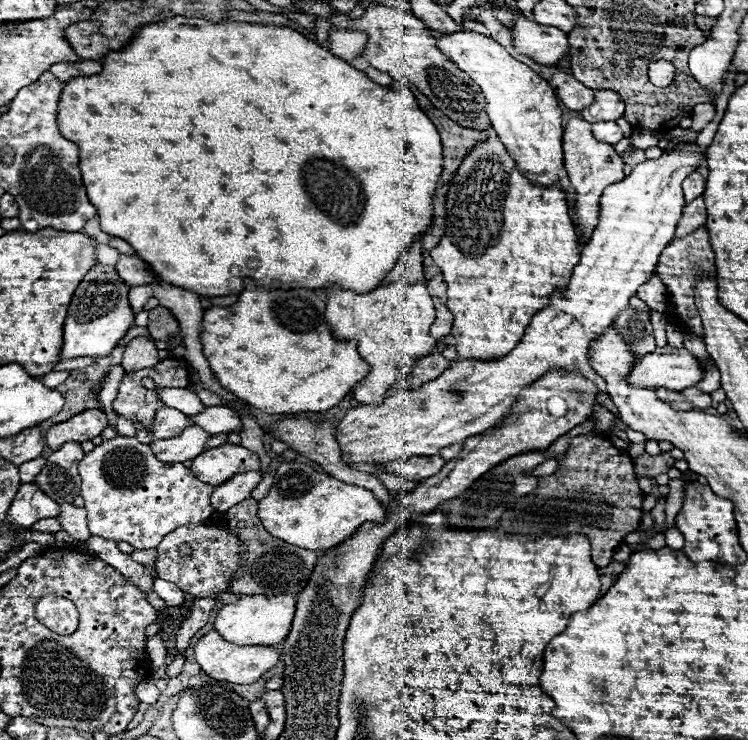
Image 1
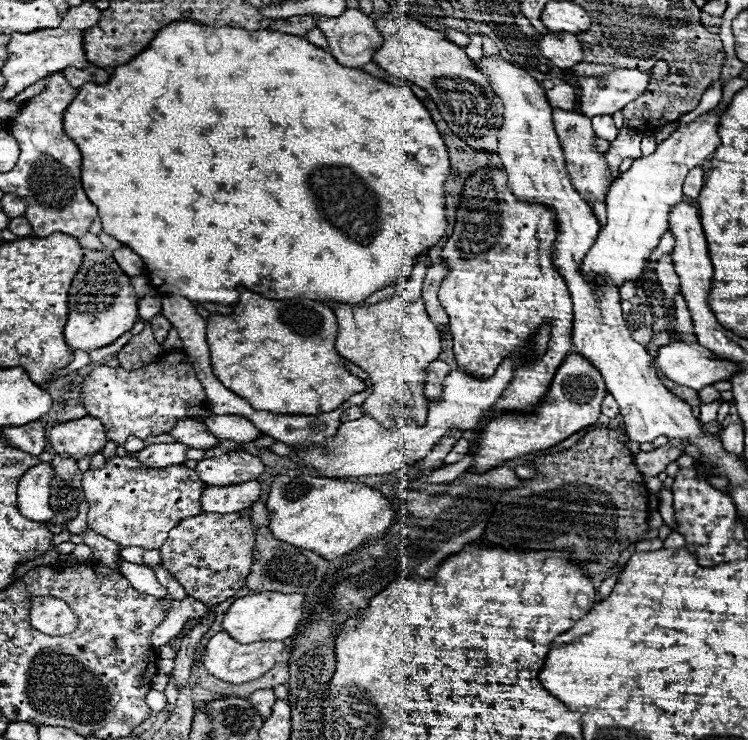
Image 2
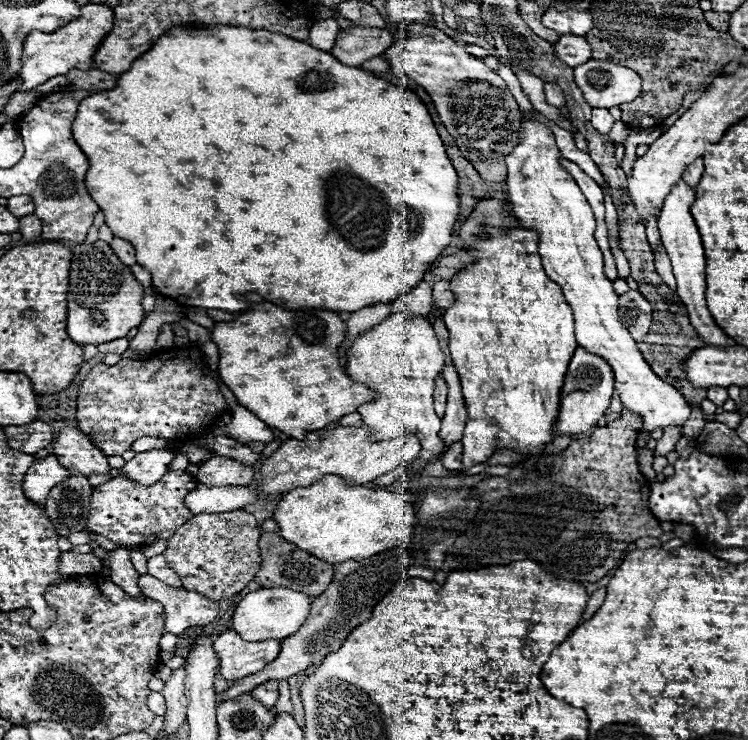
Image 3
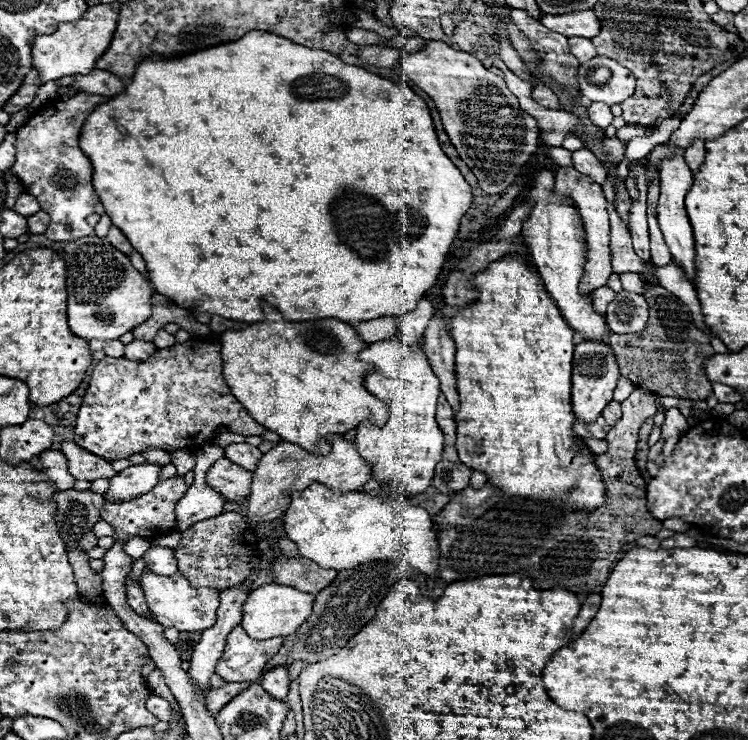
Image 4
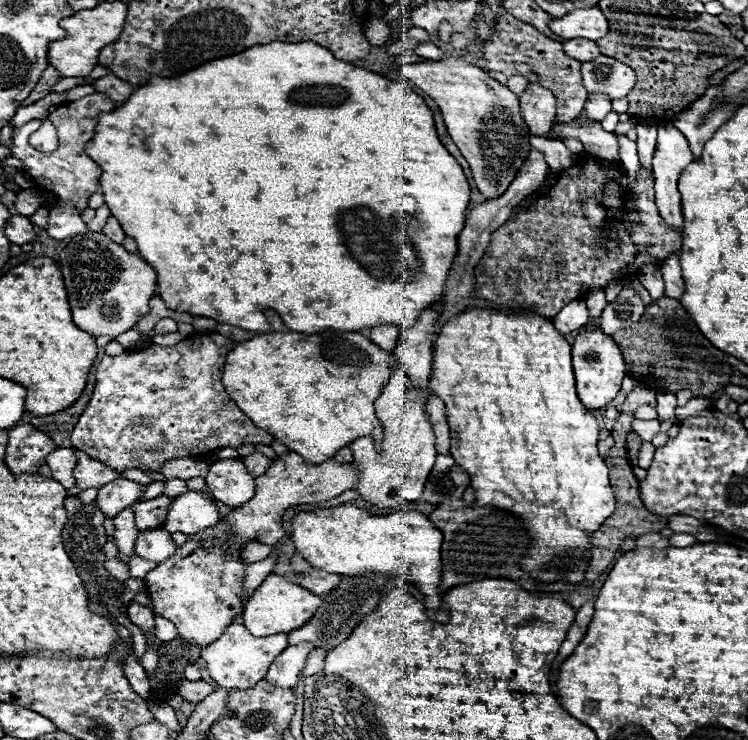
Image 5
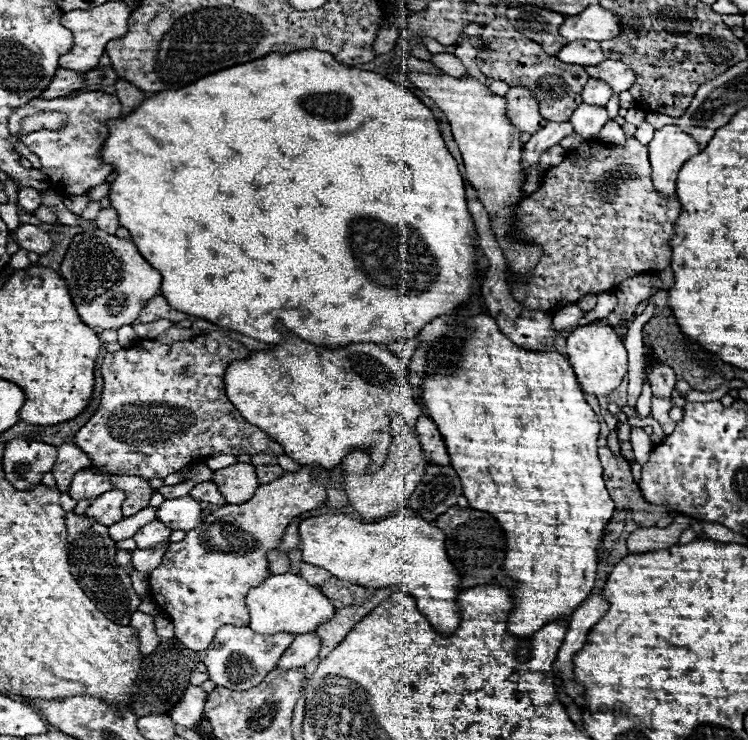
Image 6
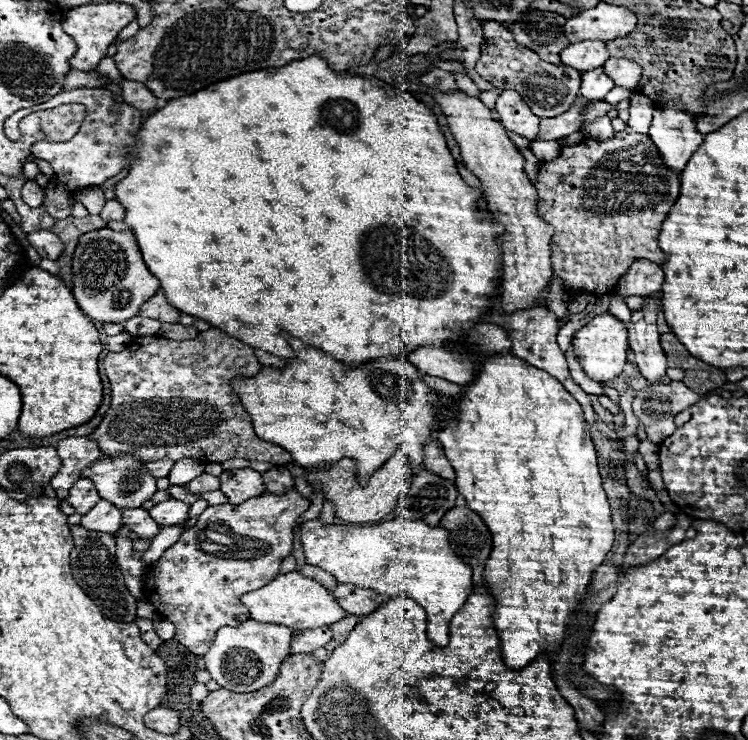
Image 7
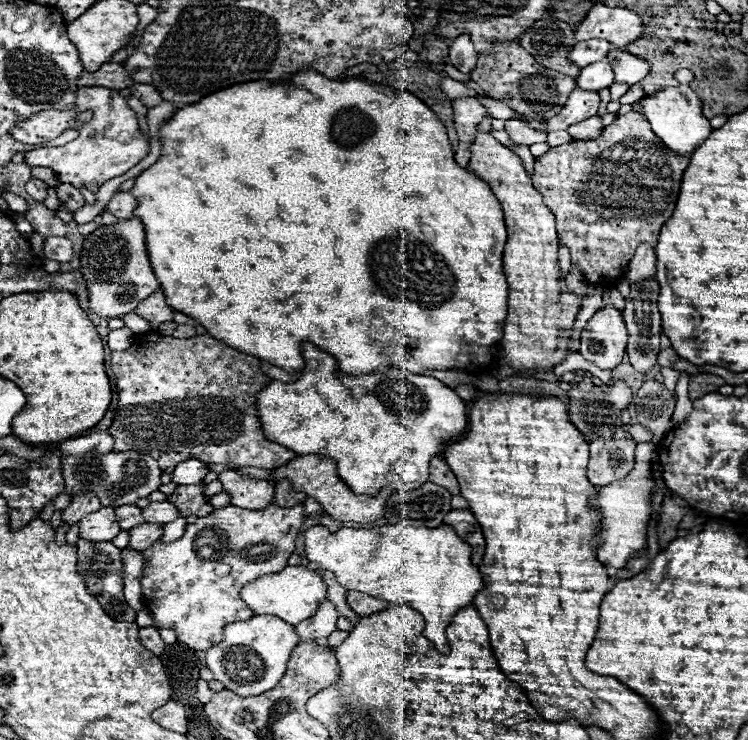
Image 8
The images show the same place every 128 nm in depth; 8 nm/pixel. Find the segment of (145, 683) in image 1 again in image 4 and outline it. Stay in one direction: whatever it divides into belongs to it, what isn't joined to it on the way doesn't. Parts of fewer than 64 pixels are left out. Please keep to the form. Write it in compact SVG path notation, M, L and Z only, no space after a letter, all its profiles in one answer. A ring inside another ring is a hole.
M150 696L150 698L146 700L146 708L148 708L158 720L162 720L162 722L170 722L170 720L172 720L172 708L170 708L170 704L168 704L164 698L160 698L160 696Z

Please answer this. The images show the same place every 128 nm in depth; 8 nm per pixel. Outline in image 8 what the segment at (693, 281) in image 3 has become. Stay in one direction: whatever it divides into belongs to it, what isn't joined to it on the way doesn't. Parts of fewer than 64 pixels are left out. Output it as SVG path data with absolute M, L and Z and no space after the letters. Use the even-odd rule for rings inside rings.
M676 86L676 88L662 88L650 96L640 100L642 112L650 122L654 134L674 152L682 156L690 156L712 132L708 118L702 116L702 102L698 94L690 86Z

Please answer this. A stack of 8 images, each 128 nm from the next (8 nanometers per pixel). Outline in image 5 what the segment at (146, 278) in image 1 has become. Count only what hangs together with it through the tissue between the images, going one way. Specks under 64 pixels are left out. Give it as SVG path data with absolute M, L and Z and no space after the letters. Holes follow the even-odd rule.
M110 216L108 218L108 222L106 222L106 226L104 226L104 230L102 230L110 240L114 240L114 242L118 242L118 244L122 244L122 240L124 240L124 230L120 228L120 224L118 224L118 220L114 218L114 216Z

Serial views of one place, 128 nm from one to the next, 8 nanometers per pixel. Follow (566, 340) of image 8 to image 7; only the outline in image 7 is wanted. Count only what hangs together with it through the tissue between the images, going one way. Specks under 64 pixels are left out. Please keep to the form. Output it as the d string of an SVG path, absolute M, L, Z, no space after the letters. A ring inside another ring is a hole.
M434 92L434 98L450 124L466 168L482 182L488 210L506 226L506 236L502 236L504 294L500 306L506 314L532 310L540 304L538 296L546 290L552 278L550 240L554 228L550 228L550 224L546 224L538 214L538 192L524 172L524 158L516 150L514 142L506 136L504 126L492 120L492 112L478 98L470 98L464 92Z

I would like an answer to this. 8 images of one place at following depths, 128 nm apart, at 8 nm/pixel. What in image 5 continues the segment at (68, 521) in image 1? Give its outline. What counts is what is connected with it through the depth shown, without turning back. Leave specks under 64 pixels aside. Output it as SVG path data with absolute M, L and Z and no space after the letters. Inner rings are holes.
M132 602L132 606L128 608L128 616L132 624L136 624L144 634L154 634L154 614L148 608Z

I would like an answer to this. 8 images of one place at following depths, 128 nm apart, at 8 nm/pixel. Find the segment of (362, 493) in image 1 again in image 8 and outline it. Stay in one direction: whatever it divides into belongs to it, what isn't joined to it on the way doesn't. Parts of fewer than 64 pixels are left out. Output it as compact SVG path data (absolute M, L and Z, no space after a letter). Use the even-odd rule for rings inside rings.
M402 522L368 530L344 526L332 534L326 526L314 526L304 538L308 560L320 570L334 572L346 590L356 590L388 604L408 604L420 612L426 620L424 636L442 654L448 654L446 626L482 590L482 574L470 562L470 546L458 540L454 528L416 528Z

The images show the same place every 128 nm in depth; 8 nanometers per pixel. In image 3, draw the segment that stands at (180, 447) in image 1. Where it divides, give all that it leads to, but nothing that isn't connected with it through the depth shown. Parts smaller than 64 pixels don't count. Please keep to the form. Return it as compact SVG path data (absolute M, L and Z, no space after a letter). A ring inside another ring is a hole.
M152 450L136 454L126 466L120 470L122 476L134 480L136 484L156 484L166 472L168 464L174 460L172 450Z

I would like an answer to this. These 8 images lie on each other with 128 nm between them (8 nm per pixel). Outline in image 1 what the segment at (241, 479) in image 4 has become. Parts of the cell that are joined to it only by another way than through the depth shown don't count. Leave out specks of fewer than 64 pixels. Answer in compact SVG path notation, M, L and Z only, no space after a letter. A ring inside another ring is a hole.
M222 444L218 448L212 448L196 456L192 462L194 476L214 486L224 484L230 476L236 476L238 472L260 472L258 456L236 444Z

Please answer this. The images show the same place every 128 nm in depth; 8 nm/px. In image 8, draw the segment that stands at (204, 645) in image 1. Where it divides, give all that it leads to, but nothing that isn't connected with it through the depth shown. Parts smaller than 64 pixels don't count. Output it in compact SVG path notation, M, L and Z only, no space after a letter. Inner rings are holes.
M268 614L254 616L246 622L234 622L224 628L222 644L206 652L206 666L214 672L214 678L228 690L240 696L258 696L274 688L286 672L288 658L298 644L298 632L284 620Z

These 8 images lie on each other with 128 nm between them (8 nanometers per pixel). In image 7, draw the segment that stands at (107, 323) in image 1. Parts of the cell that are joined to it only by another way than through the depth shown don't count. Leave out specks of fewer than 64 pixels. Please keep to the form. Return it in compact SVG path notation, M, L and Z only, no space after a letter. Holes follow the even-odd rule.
M110 228L92 230L80 236L80 242L72 258L74 276L74 298L82 312L98 322L126 322L138 314L140 306L150 300L160 288L140 254L136 236L132 230L114 232Z

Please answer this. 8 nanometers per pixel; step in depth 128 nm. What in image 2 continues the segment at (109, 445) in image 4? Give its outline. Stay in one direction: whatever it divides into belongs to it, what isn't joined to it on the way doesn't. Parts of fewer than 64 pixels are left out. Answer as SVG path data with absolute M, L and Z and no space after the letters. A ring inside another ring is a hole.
M164 352L154 364L140 370L98 366L82 382L80 398L88 416L102 420L108 440L124 446L128 436L150 438L168 434L178 422L190 418L188 406L206 406L206 392L196 378L190 358L180 352Z

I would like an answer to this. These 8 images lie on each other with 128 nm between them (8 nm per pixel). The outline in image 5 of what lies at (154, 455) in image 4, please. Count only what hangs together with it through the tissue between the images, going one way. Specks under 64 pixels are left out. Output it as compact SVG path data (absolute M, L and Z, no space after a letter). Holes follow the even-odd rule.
M180 458L180 460L172 460L166 462L162 468L162 474L172 480L172 478L180 478L180 480L190 480L196 476L206 476L210 464L198 458Z

